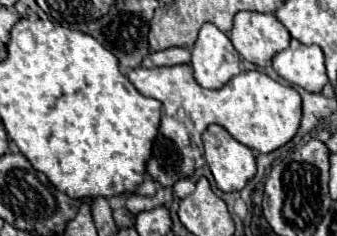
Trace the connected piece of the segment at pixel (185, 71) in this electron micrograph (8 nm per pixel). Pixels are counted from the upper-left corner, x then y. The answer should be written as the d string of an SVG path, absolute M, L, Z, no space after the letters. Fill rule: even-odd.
M188 64L175 67L137 67L129 71L127 79L135 89L161 101L161 125L153 143L151 157L147 161L147 173L163 187L173 187L177 181L187 179L195 171L195 161L203 157L203 131L217 123L227 129L227 133L239 143L255 149L259 153L271 153L283 147L299 129L301 121L301 97L289 87L273 81L259 71L243 71L233 77L221 89L203 89L193 77L193 69Z

